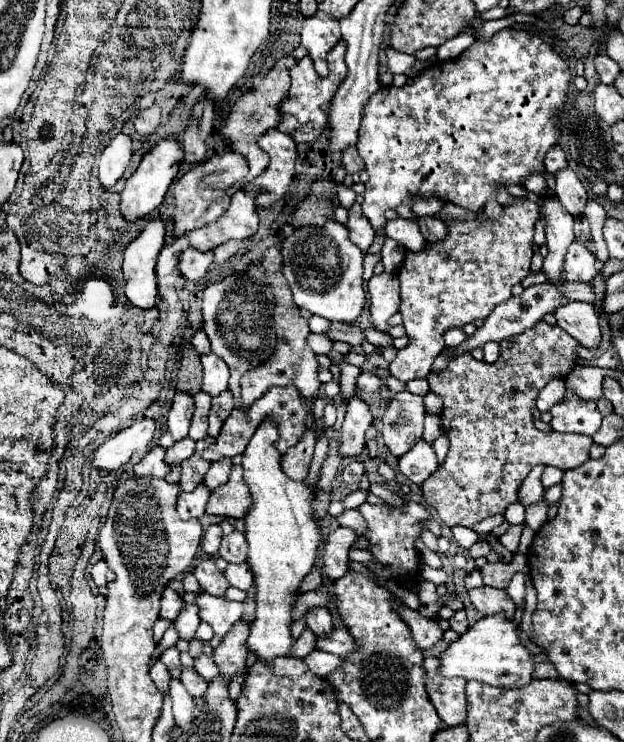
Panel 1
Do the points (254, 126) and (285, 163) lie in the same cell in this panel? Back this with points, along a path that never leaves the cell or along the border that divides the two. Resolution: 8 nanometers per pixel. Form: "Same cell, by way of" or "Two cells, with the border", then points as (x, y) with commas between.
Two cells, with the border (259, 176), (267, 168), (269, 159), (267, 153), (264, 153), (259, 148), (257, 144), (258, 139), (271, 128), (277, 127)

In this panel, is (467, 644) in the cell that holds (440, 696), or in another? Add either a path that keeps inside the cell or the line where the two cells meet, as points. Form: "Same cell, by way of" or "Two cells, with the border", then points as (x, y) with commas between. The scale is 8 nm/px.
Two cells, with the border (440, 658), (440, 671), (441, 674), (445, 676), (445, 678), (459, 677), (464, 678), (464, 680), (468, 681)

